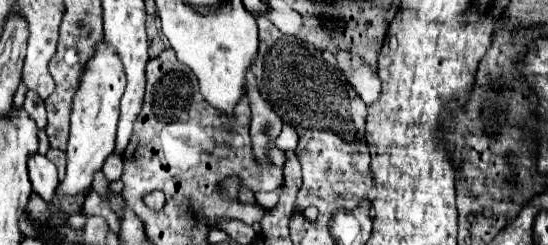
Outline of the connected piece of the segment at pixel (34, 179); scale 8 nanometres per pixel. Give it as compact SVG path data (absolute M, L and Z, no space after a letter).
M37 154L29 160L29 180L33 184L33 192L39 194L45 202L51 202L59 180L57 180L57 168L53 162L47 160L47 156Z

